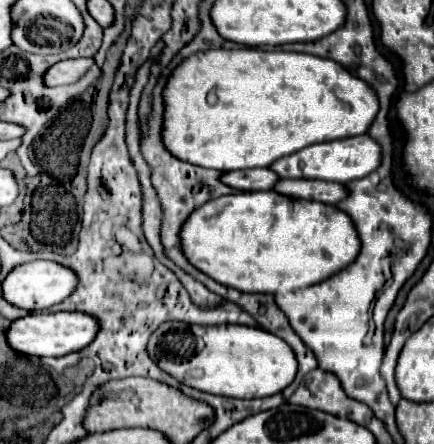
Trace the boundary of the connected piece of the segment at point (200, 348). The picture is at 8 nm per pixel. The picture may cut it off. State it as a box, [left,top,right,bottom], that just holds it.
[148,323,296,399]

